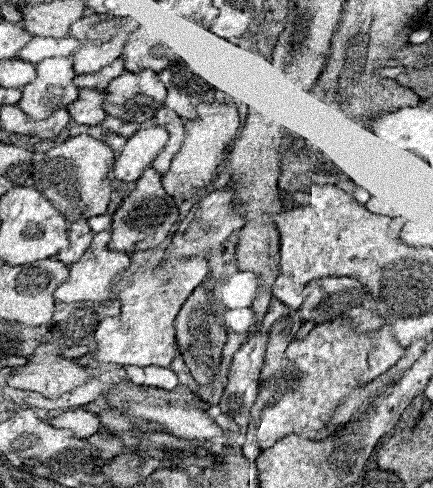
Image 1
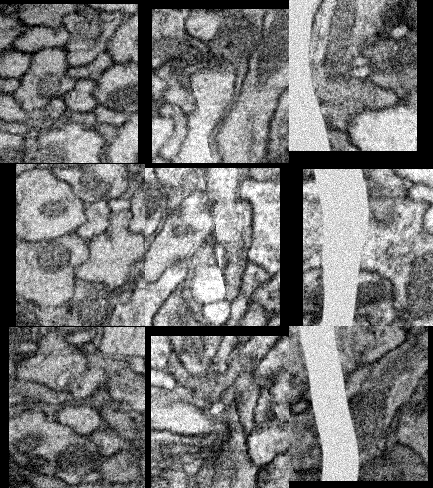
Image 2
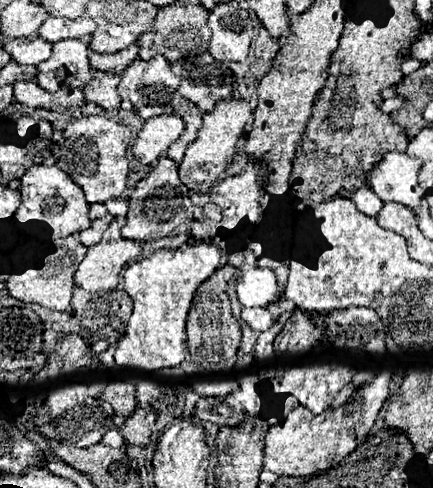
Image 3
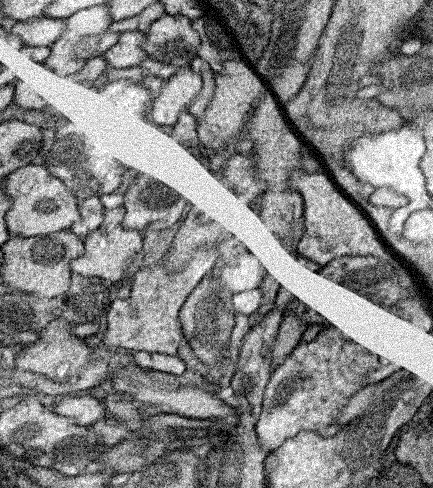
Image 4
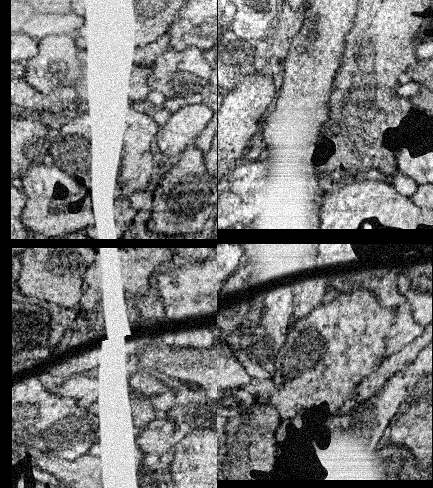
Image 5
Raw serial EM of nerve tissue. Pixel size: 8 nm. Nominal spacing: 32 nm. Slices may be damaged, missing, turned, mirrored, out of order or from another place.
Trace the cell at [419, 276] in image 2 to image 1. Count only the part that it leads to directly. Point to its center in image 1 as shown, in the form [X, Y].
[330, 233]

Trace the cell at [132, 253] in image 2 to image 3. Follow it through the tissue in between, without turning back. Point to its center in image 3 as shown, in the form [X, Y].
[102, 268]

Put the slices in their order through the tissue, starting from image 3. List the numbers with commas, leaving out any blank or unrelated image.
3, 5, 1, 4, 2

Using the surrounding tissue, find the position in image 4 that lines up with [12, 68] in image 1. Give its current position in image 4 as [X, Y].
[42, 26]

